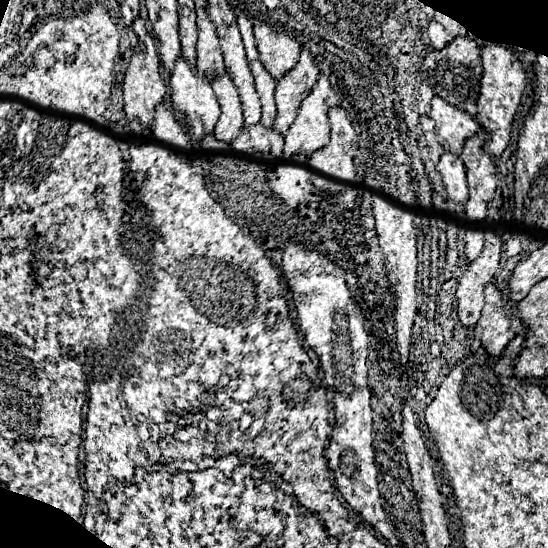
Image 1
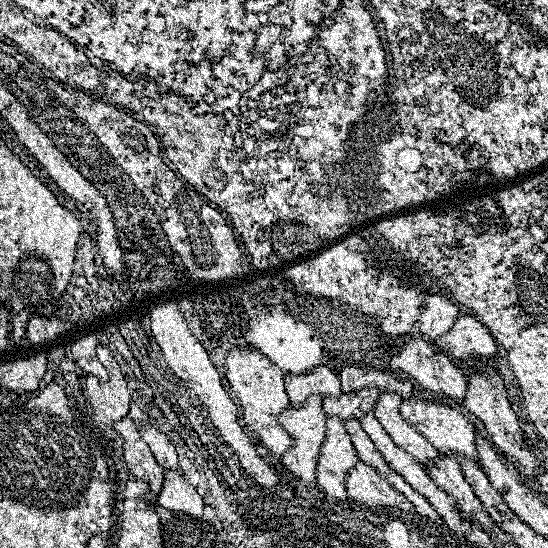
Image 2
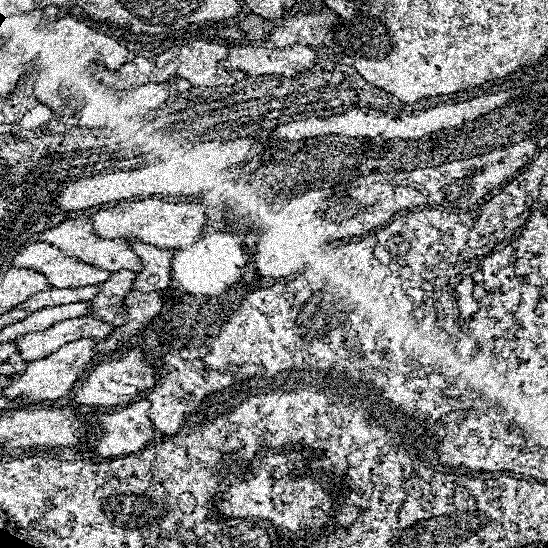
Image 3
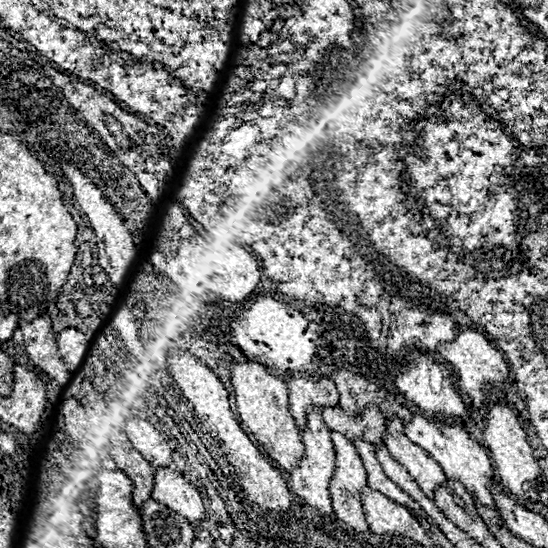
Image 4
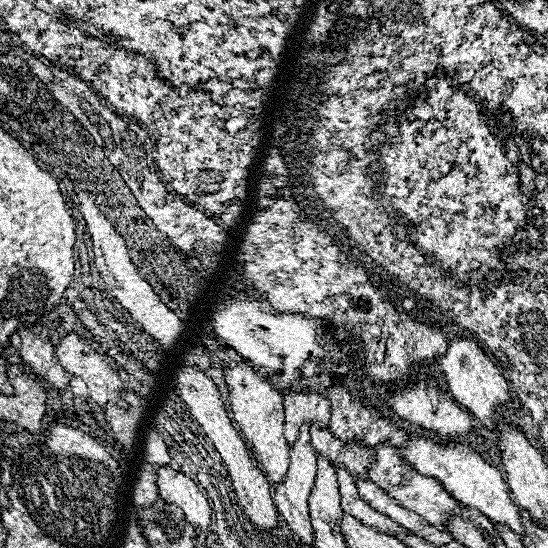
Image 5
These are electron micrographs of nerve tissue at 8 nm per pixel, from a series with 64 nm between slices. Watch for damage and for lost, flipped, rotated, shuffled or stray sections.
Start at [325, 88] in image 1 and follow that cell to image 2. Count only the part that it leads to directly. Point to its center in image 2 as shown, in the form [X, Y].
[306, 422]

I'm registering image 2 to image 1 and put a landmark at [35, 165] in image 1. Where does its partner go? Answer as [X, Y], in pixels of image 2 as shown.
[527, 257]

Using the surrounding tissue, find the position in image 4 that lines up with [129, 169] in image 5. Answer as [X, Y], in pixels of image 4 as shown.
[143, 170]

